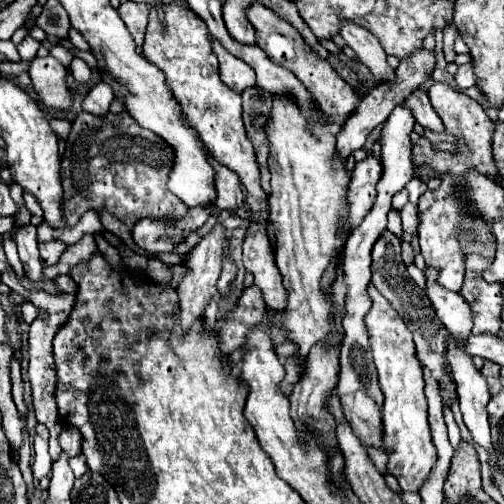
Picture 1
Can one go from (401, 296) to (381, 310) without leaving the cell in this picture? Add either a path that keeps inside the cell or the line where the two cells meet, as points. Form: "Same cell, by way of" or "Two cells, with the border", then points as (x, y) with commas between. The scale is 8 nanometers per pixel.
Two cells, with the border (371, 283), (390, 302), (392, 308), (396, 310), (404, 324), (408, 327), (408, 330), (412, 332), (416, 356), (423, 367)

